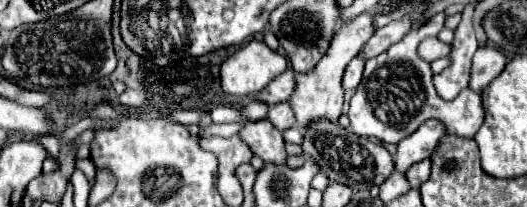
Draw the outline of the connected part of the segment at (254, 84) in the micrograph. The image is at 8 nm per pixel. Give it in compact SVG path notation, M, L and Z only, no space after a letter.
M249 40L221 64L219 80L221 80L221 88L225 94L257 94L285 70L287 70L285 56L281 56L279 52L273 52L261 40Z

